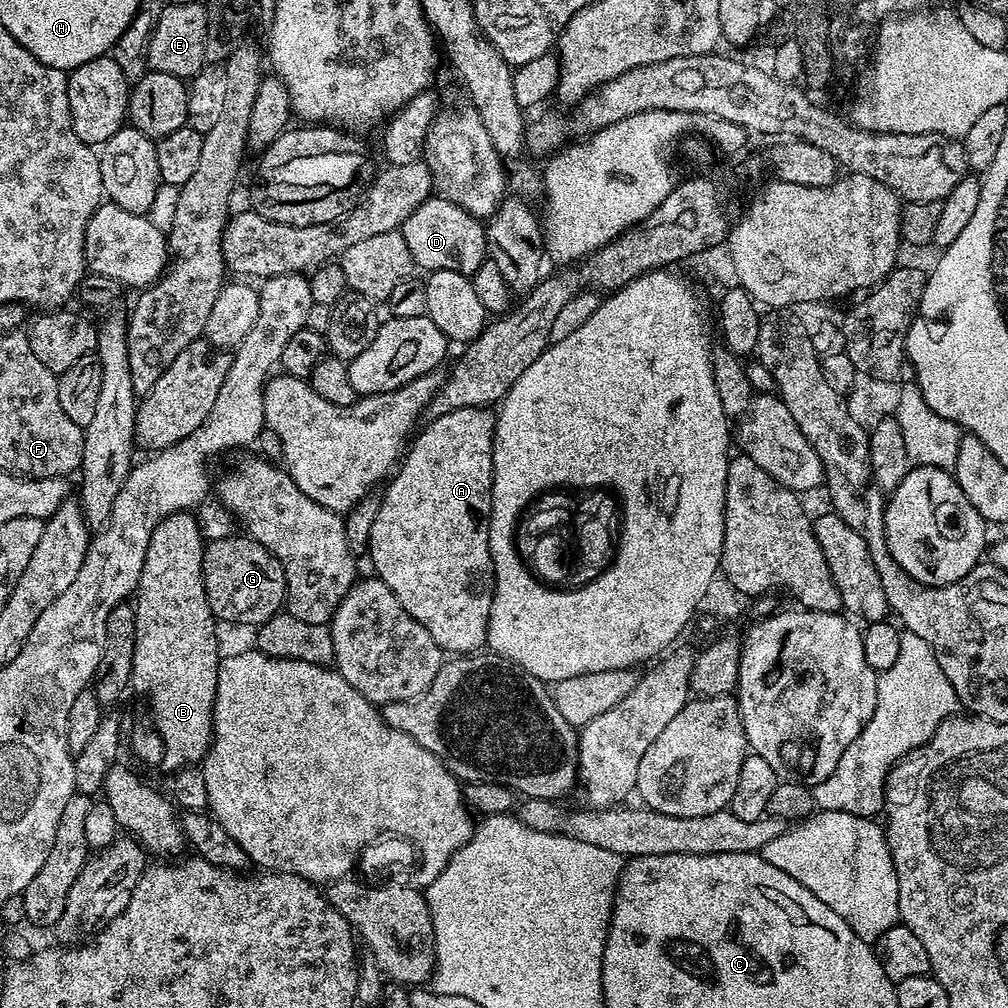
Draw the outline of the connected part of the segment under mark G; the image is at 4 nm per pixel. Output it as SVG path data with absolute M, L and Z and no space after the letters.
M233 534L221 540L207 541L203 573L208 605L217 621L261 626L285 607L288 587L278 558L247 534Z

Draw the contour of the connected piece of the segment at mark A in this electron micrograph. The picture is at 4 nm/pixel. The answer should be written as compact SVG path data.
M463 408L429 419L427 422L428 425L425 423L415 433L402 463L395 469L391 479L387 481L386 487L388 489L384 492L384 501L381 502L380 509L377 510L376 517L372 520L372 529L368 532L368 552L372 555L373 566L376 567L375 575L382 582L386 582L386 586L390 586L390 590L394 590L394 594L398 598L398 602L402 602L406 614L410 614L410 618L414 618L422 626L426 626L426 630L430 630L430 638L434 638L434 642L438 642L438 646L444 649L445 653L472 654L483 649L488 639L488 615L490 614L494 583L488 523L492 505L492 439L496 429L496 417L488 408Z

